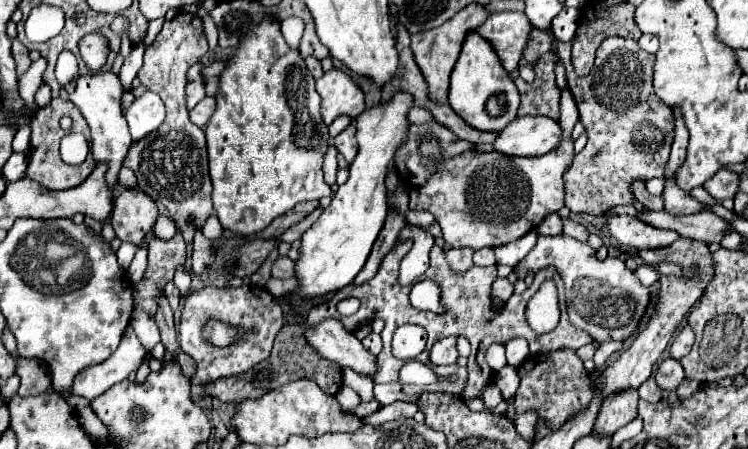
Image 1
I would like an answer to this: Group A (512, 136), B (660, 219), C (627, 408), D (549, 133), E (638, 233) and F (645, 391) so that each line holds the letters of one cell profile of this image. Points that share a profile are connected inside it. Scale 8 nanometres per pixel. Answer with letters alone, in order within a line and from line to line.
A D
B
C
E
F

